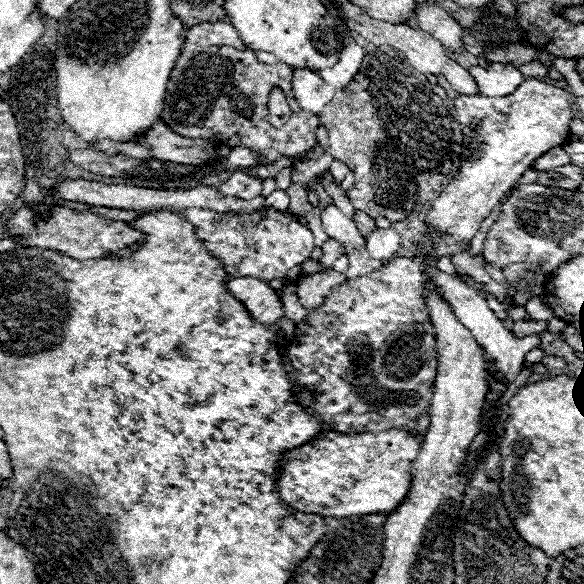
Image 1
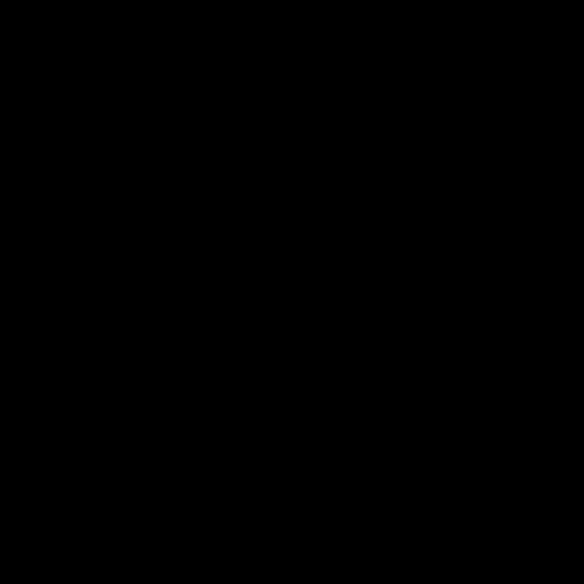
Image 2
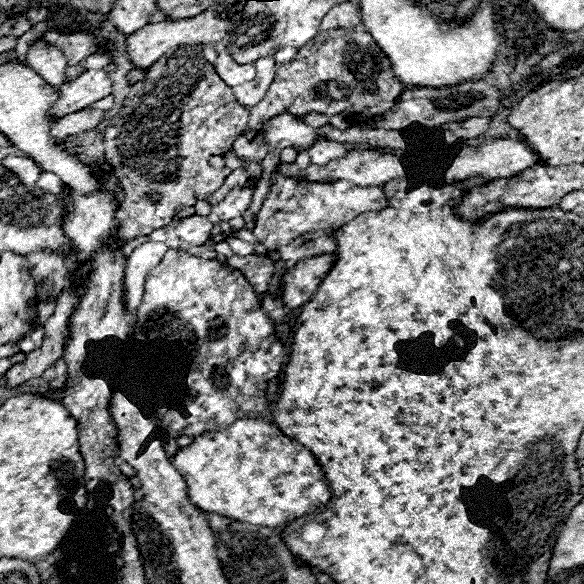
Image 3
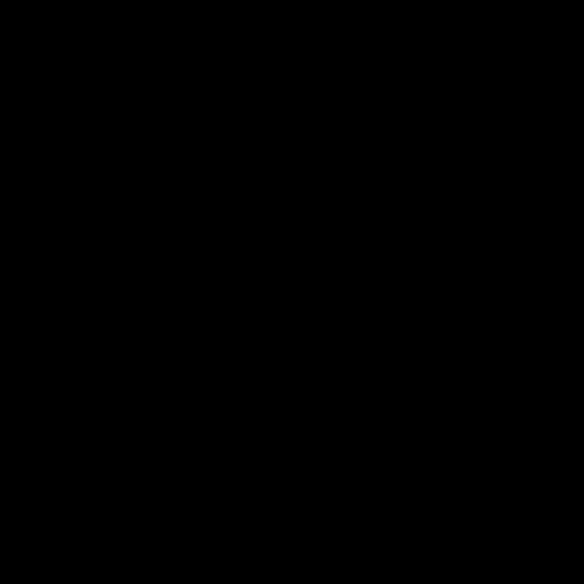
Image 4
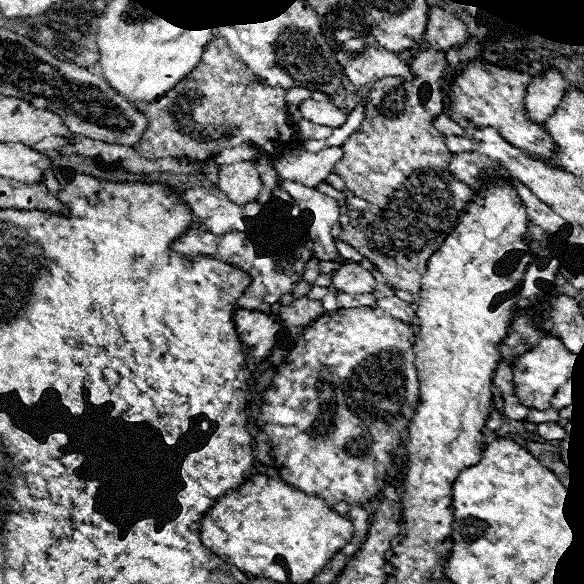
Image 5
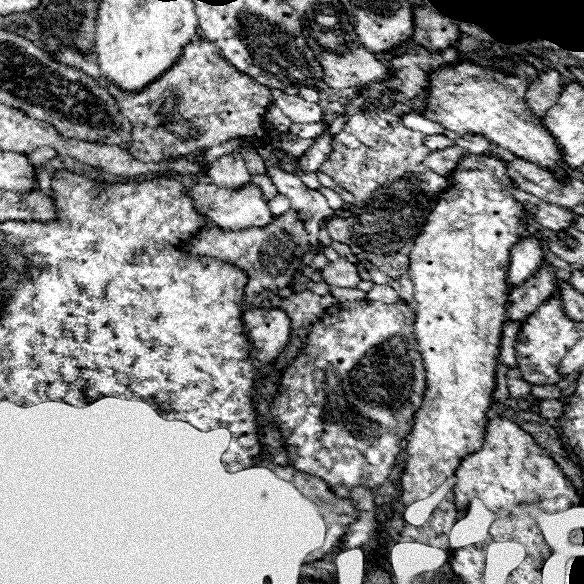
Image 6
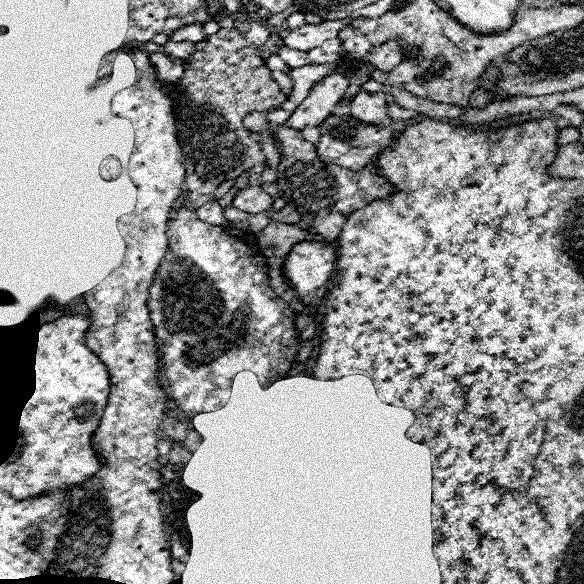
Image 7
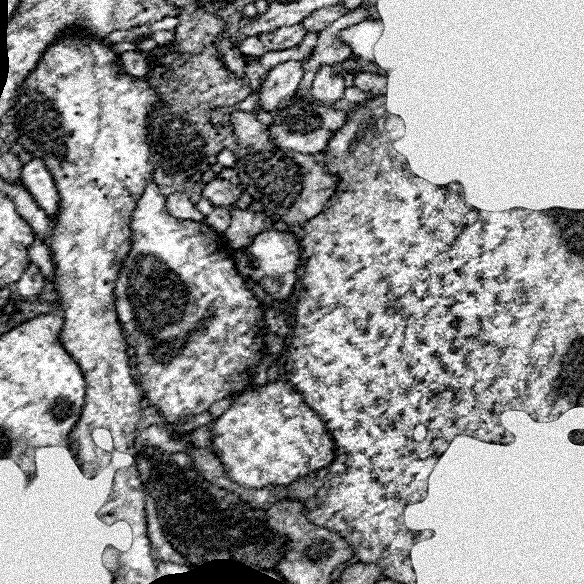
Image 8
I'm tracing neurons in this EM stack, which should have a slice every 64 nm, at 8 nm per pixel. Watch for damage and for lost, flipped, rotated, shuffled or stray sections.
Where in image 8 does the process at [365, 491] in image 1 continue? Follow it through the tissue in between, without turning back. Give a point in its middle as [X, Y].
[269, 436]

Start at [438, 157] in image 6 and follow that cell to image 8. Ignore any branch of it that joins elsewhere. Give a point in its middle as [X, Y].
[135, 64]

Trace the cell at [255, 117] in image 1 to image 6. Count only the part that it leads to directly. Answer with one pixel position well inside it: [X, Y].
[201, 102]

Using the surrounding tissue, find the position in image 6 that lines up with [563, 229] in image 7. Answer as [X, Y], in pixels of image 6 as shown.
[15, 269]

